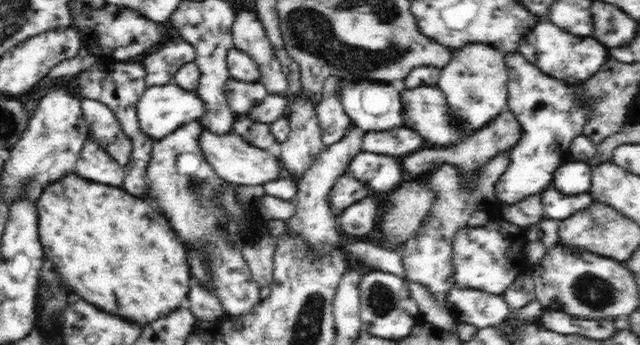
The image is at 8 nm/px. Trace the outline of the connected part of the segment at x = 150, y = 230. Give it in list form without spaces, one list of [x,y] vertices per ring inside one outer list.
[[[71,173],[48,184],[35,206],[46,262],[84,301],[126,315],[144,328],[187,299],[193,281],[185,244],[146,199]]]

